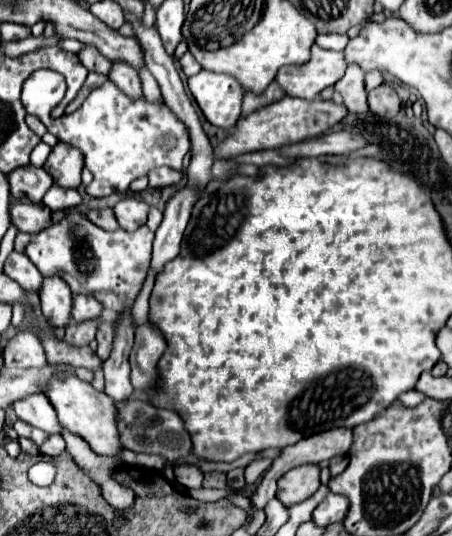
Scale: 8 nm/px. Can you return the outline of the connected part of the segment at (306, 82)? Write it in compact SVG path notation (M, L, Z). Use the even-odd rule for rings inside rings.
M312 46L312 58L306 64L282 66L276 74L276 82L284 88L288 96L312 100L324 88L334 86L346 70L342 52L324 50L320 46Z

